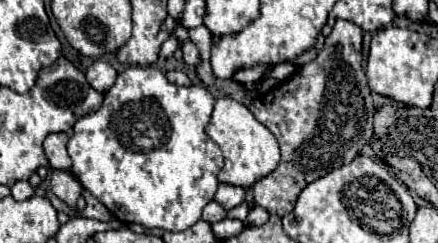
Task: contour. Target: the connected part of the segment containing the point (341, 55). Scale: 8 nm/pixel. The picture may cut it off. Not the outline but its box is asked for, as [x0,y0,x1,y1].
[248,20,374,218]

